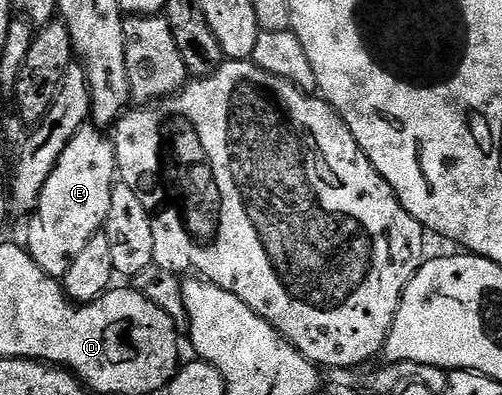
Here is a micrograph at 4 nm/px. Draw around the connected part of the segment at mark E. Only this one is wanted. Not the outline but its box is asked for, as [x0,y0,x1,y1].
[26,124,118,279]

